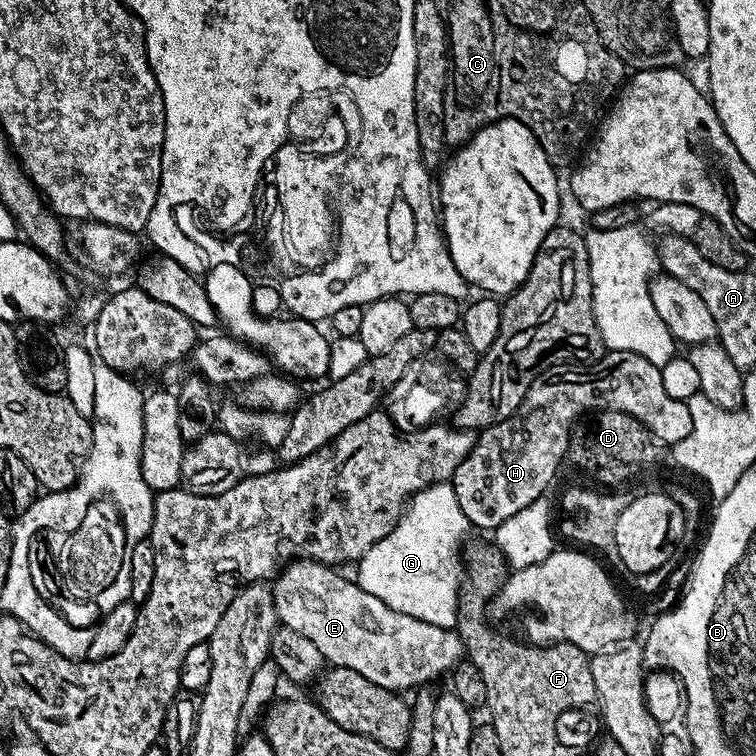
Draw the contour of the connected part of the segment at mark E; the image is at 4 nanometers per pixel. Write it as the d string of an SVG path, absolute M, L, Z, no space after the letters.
M303 558L293 561L293 564L285 563L270 584L277 621L283 627L298 630L298 634L310 638L310 642L314 642L314 646L322 650L329 665L358 670L358 674L362 674L362 678L370 678L374 686L404 694L407 693L407 688L416 690L421 686L428 686L431 680L443 672L444 675L451 673L465 655L459 632L442 626L430 626L430 622L422 622L418 618L410 618L410 614L398 614L398 610L390 610L390 606L386 606L382 598L366 594L366 590L362 590L355 579L347 580L346 577L339 576L335 567Z

